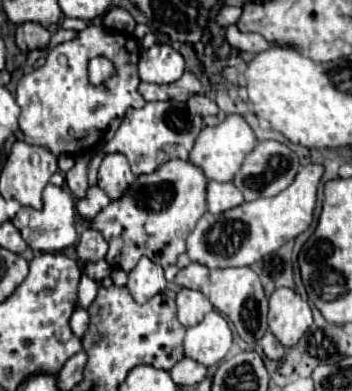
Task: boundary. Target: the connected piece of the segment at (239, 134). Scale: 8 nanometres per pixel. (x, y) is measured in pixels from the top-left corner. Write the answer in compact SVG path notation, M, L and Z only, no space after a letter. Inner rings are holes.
M226 116L218 126L206 126L202 128L202 132L198 134L194 148L190 152L190 162L194 166L198 166L206 178L210 180L218 180L218 182L230 182L236 172L240 170L240 164L244 160L244 156L248 152L252 152L256 144L256 136L252 132L252 128L246 124L246 120L242 116Z

